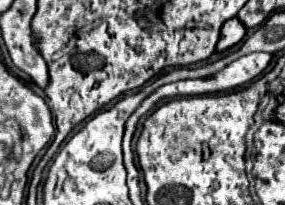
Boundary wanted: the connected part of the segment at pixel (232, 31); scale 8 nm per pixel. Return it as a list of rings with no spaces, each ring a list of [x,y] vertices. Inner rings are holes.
[[[237,18],[227,20],[227,22],[223,24],[223,28],[221,28],[221,38],[219,38],[219,42],[217,42],[217,50],[223,52],[223,50],[239,44],[239,42],[243,40],[245,32],[247,32],[245,26],[243,26]]]

